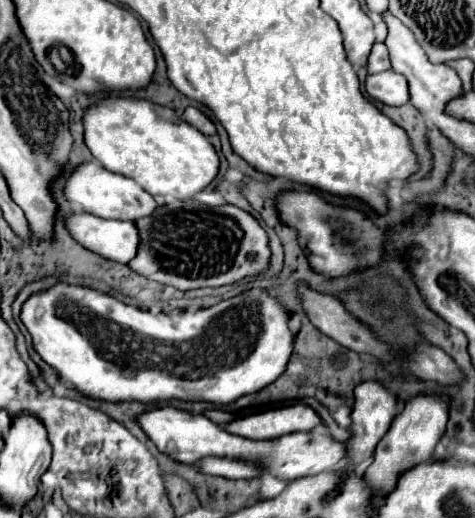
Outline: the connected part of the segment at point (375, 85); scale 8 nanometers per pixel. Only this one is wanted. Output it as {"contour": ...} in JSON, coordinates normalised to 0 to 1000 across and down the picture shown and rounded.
{"contour":[[[827,135],[777,147],[768,158],[768,170],[781,189],[819,205],[848,205],[861,197],[857,151]]]}

